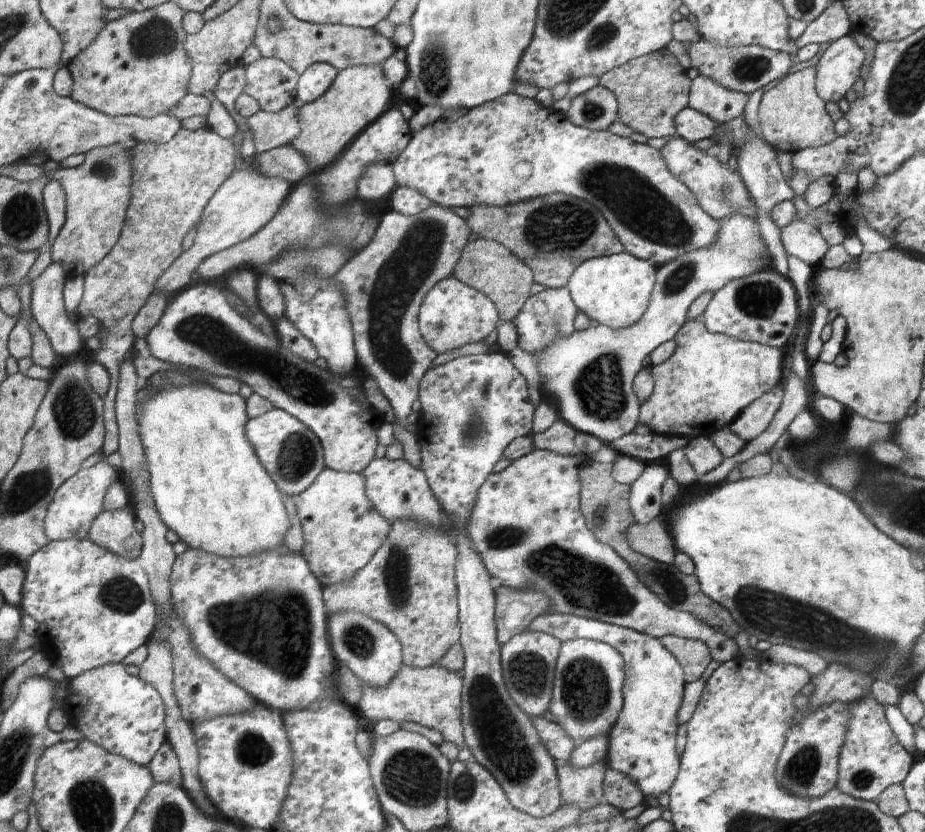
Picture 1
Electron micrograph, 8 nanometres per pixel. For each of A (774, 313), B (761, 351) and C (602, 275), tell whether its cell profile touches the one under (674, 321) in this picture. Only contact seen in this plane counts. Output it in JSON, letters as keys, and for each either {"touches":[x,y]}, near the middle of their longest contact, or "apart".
{"A":{"touches":[741,277]},"B":{"touches":[680,329]},"C":{"touches":[641,315]}}

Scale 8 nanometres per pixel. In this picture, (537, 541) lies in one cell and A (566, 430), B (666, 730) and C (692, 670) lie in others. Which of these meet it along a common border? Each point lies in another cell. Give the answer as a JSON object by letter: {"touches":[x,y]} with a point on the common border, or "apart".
{"A":{"touches":[552,450]},"B":{"touches":[606,622]},"C":{"touches":[690,638]}}

